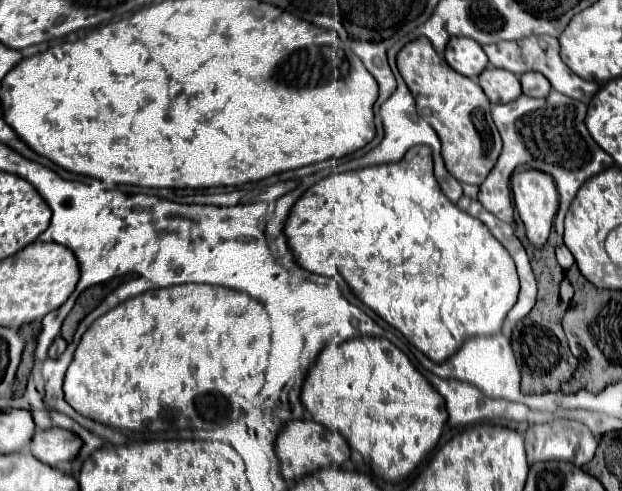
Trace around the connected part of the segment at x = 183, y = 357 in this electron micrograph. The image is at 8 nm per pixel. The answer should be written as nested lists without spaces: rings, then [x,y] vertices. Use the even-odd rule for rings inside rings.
[[[195,283],[147,291],[117,305],[85,331],[65,375],[65,401],[79,415],[115,429],[143,431],[147,423],[153,423],[153,431],[171,427],[217,429],[237,419],[243,407],[253,405],[265,383],[269,343],[269,315],[247,293]]]

